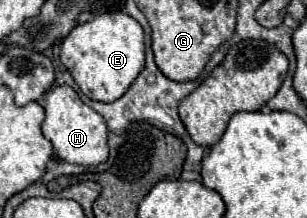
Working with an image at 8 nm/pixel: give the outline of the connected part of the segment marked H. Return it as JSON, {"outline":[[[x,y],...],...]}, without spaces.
{"outline":[[[55,85],[45,93],[45,121],[43,135],[53,143],[55,153],[67,161],[77,165],[99,165],[109,157],[107,147],[107,127],[105,119],[87,107],[79,95],[69,85]]]}

